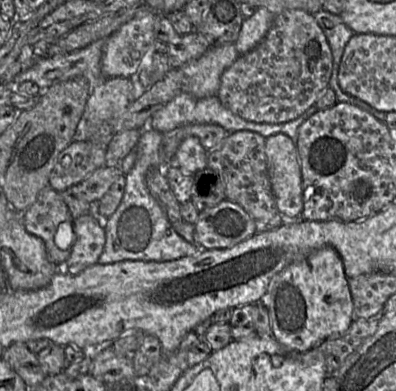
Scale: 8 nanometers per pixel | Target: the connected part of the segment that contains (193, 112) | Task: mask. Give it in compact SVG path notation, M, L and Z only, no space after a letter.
M181 92L177 96L175 96L170 102L168 102L164 107L157 110L152 115L147 127L154 129L158 132L165 133L186 124L215 124L223 127L229 133L247 130L258 133L264 138L268 138L269 136L277 133L282 133L289 136L296 144L298 137L298 129L300 125L317 111L318 109L313 105L309 109L307 109L302 115L286 123L268 124L261 122L252 122L247 121L240 116L232 113L229 109L223 106L223 104L216 96L196 98L189 93Z

